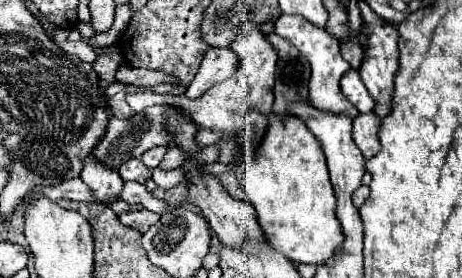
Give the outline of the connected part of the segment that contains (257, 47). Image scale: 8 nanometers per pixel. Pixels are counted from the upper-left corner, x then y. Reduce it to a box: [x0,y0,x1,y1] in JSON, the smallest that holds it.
[126,22,278,168]

